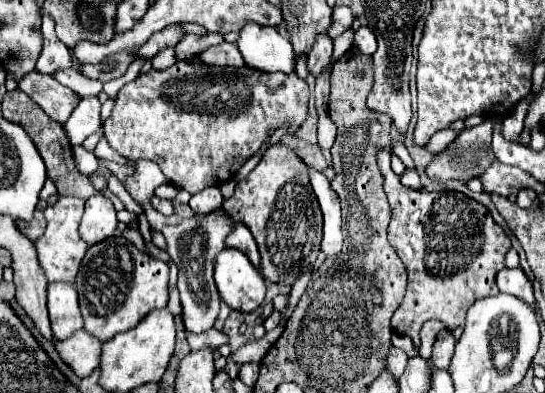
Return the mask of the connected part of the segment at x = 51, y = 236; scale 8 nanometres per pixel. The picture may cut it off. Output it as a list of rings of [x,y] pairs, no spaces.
[[[59,197],[59,201],[51,207],[45,209],[45,219],[47,219],[47,229],[43,237],[35,239],[37,247],[37,259],[41,263],[41,269],[45,271],[45,277],[49,283],[55,281],[65,281],[65,283],[75,283],[81,259],[85,257],[87,243],[79,237],[79,221],[83,215],[83,199],[77,197]]]

